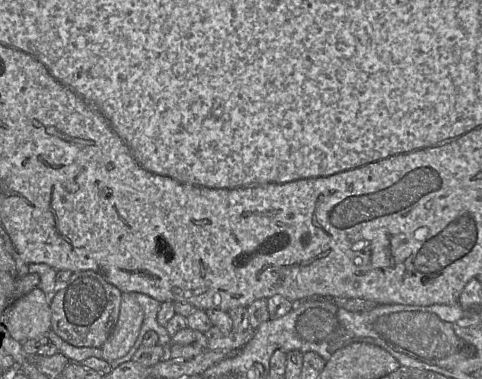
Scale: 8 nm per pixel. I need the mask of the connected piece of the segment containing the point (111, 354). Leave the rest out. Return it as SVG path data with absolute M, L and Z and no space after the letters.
M131 293L122 294L118 321L101 347L102 358L109 363L125 356L135 344L144 320L144 311Z

